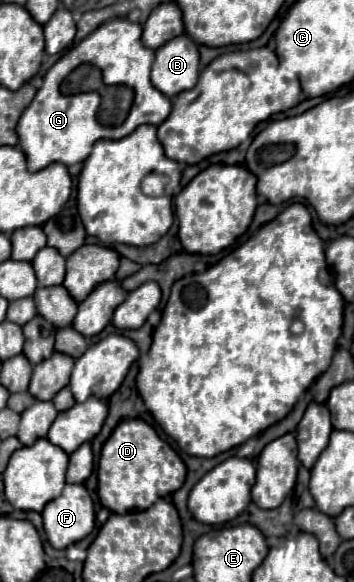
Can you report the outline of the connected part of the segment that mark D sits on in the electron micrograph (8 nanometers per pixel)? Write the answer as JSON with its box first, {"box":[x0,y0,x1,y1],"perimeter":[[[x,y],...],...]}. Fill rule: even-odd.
{"box":[97,418,185,514],"perimeter":[[[127,418],[117,424],[109,440],[103,444],[97,476],[99,476],[99,498],[105,508],[117,514],[145,510],[157,498],[169,496],[179,490],[185,482],[185,464],[179,454],[159,438],[153,426],[139,418]]]}

